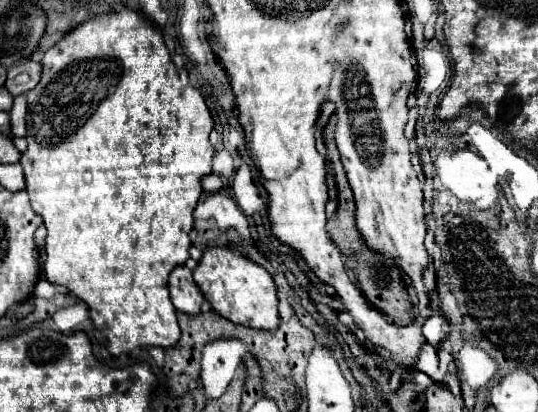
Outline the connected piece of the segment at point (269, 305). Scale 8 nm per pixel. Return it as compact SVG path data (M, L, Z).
M233 247L221 249L205 249L203 259L199 261L199 267L193 271L195 283L201 289L203 297L211 303L213 311L221 317L245 325L251 329L265 329L275 333L279 327L279 313L277 313L277 287L273 277L241 253L237 253Z

